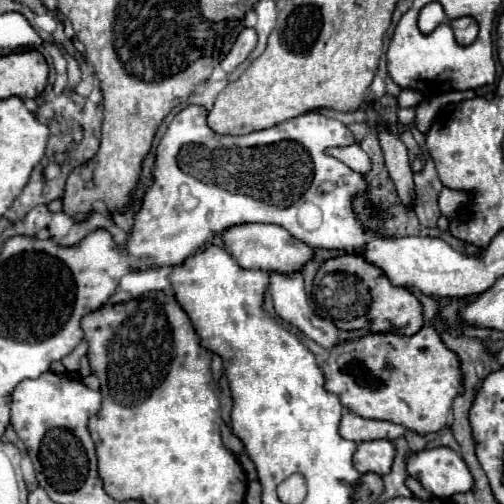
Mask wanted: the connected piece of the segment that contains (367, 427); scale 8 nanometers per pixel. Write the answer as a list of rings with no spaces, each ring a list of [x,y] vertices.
[[[344,412],[340,422],[340,434],[346,440],[352,440],[356,444],[368,442],[368,440],[396,440],[404,436],[406,428],[402,424],[394,424],[388,420],[366,420],[354,412]]]

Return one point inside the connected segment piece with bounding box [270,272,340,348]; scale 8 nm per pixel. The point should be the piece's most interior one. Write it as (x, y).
(290, 302)

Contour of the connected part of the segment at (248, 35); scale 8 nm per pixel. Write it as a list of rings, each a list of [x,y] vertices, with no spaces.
[[[244,28],[244,30],[238,34],[232,50],[230,50],[230,52],[226,54],[226,58],[220,62],[222,70],[224,70],[224,72],[232,72],[238,64],[242,64],[242,62],[250,56],[250,52],[254,50],[254,46],[256,46],[256,30],[254,30],[254,28]]]

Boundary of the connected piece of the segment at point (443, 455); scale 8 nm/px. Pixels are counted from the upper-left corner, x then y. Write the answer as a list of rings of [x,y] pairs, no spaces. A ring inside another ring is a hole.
[[[446,446],[410,454],[406,470],[438,498],[468,492],[474,486],[474,478],[462,456]]]

